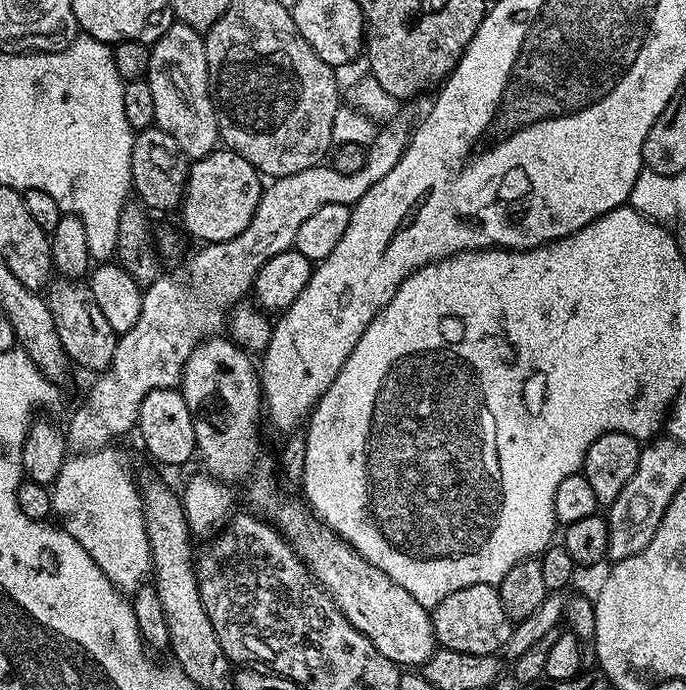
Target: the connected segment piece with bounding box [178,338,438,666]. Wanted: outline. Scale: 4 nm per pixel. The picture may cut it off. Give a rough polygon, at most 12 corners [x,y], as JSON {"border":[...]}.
{"border":[[209,338],[178,385],[205,469],[244,491],[338,610],[397,666],[429,609],[287,500],[260,445],[249,353]]}

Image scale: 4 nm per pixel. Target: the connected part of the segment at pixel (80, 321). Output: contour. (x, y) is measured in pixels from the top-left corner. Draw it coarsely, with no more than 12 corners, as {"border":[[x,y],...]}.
{"border":[[56,278],[46,299],[69,361],[107,372],[118,333],[91,287]]}

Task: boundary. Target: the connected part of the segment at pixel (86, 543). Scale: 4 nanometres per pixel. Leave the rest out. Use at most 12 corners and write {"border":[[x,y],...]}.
{"border":[[116,446],[69,455],[55,519],[114,587],[149,579],[144,498]]}

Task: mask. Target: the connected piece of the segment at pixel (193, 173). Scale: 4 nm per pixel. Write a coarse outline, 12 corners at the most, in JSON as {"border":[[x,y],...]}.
{"border":[[236,152],[191,161],[178,215],[196,242],[250,226],[264,189]]}

